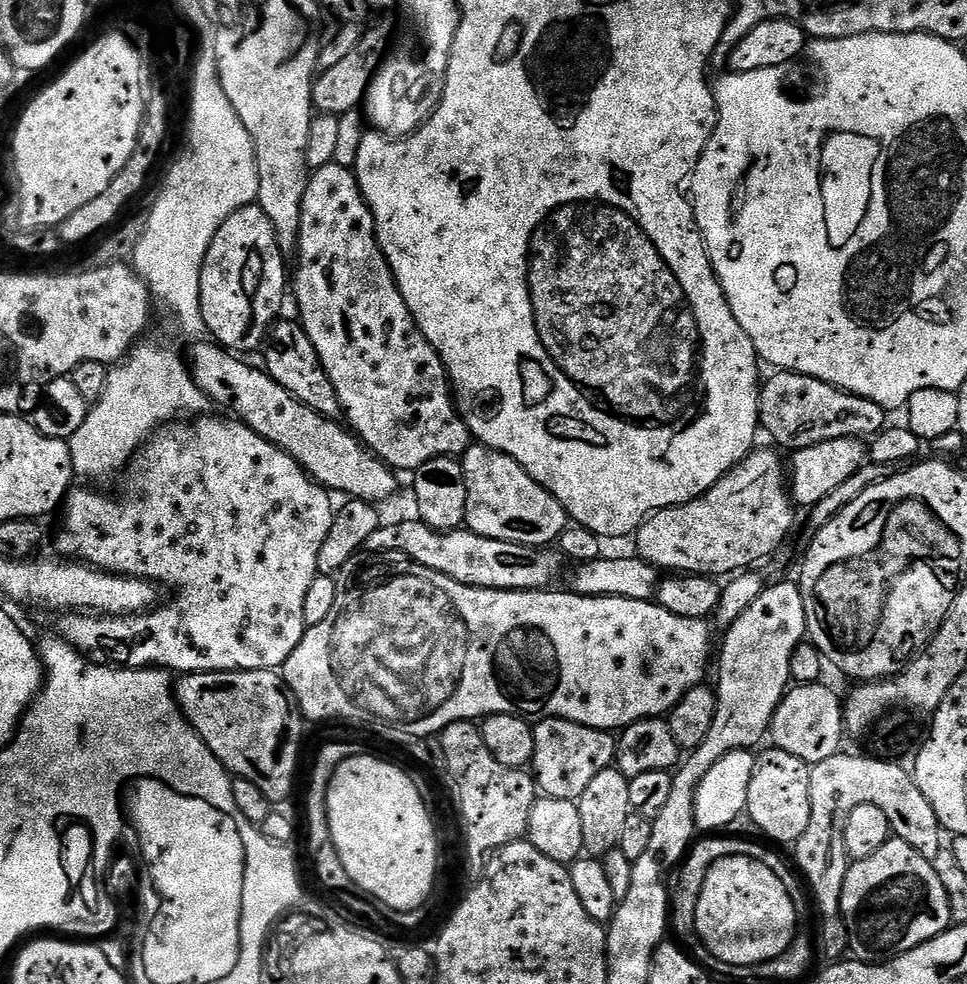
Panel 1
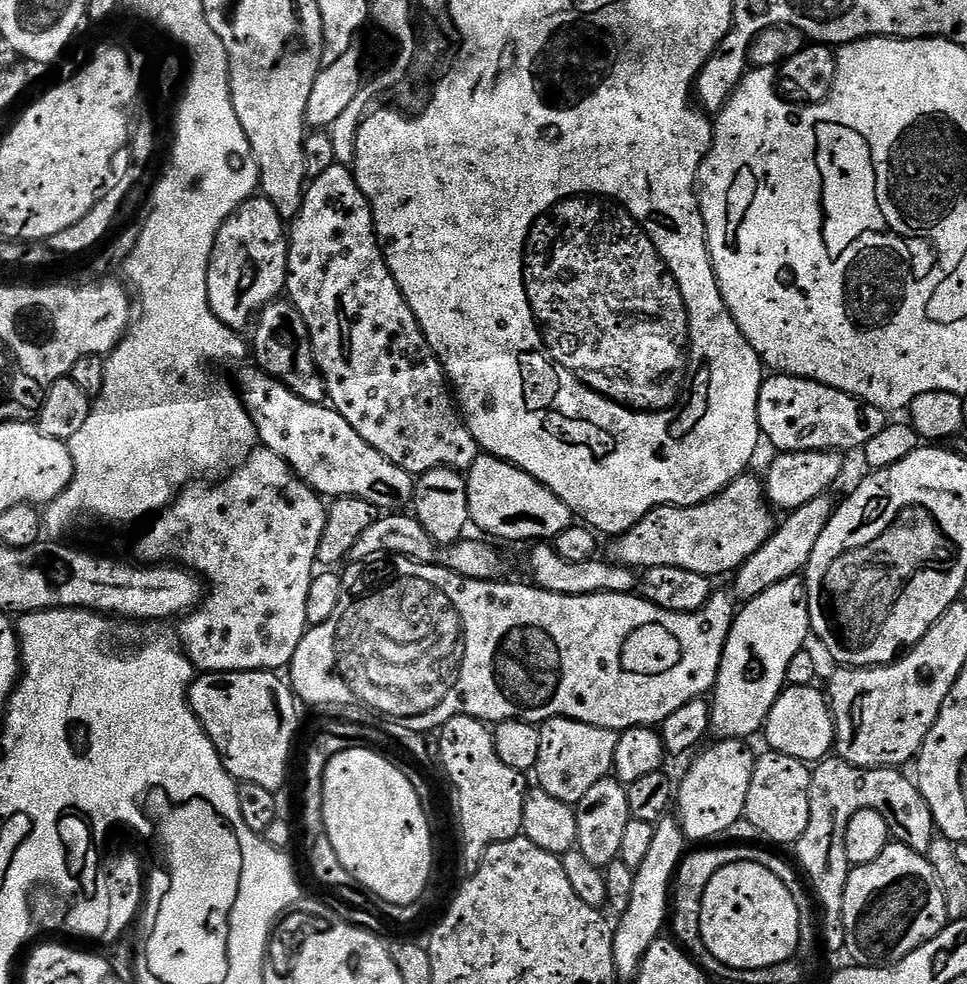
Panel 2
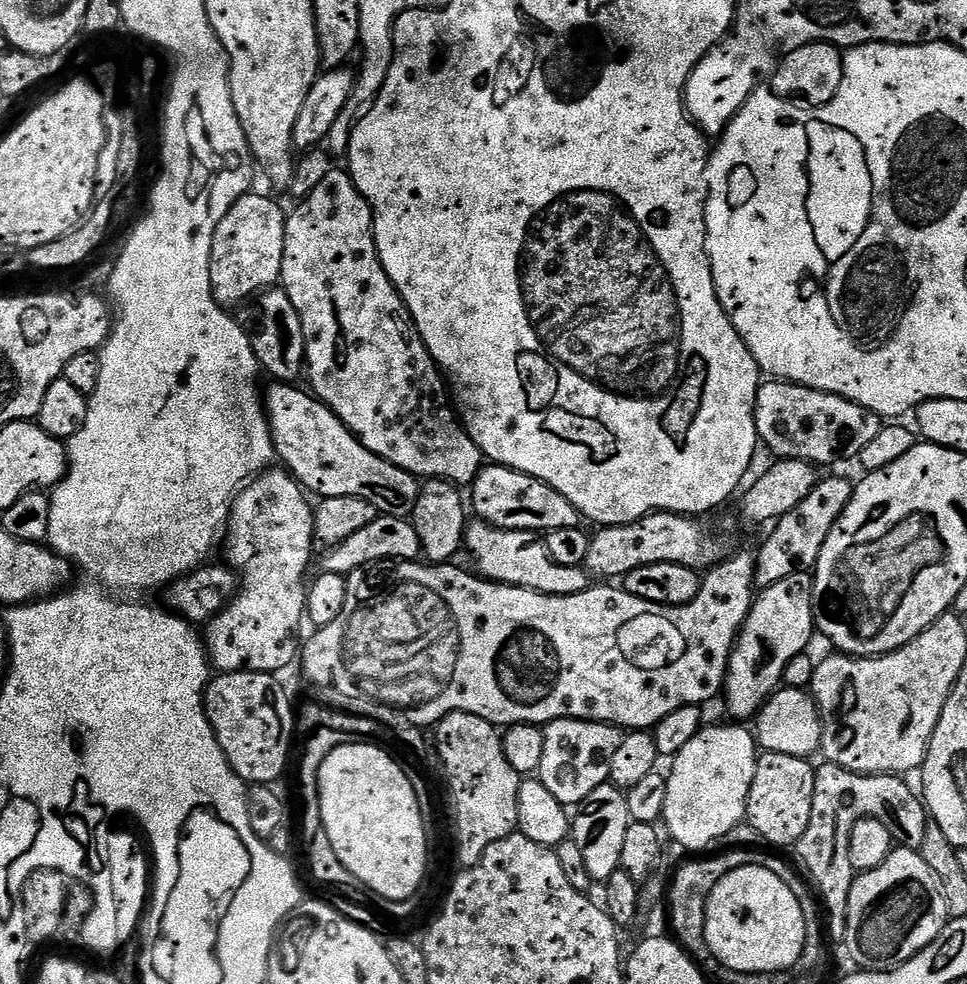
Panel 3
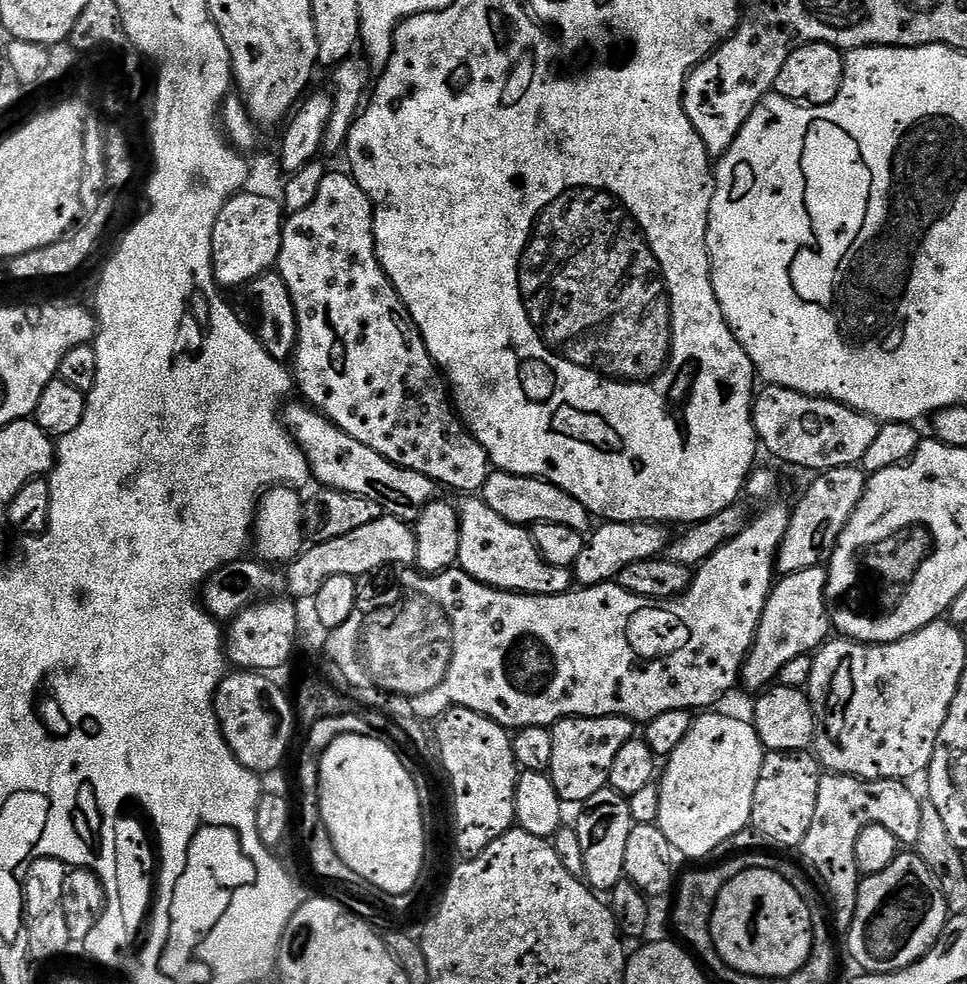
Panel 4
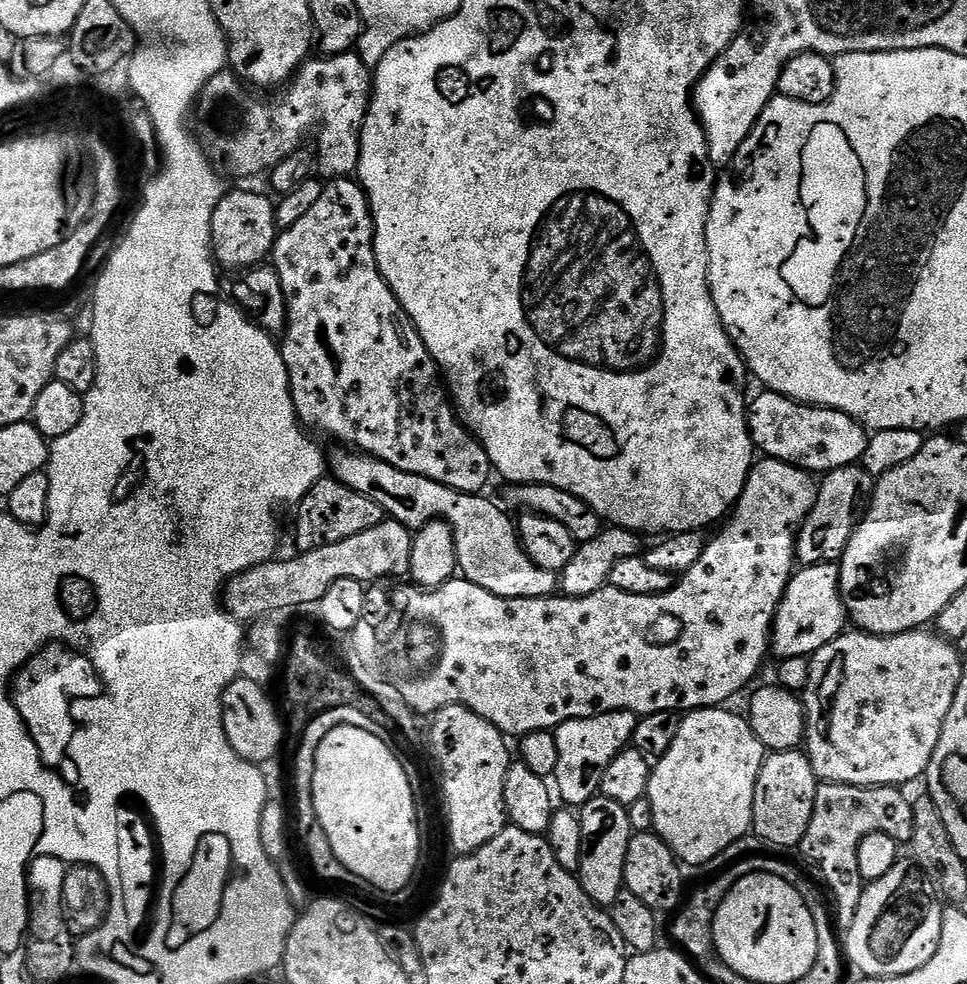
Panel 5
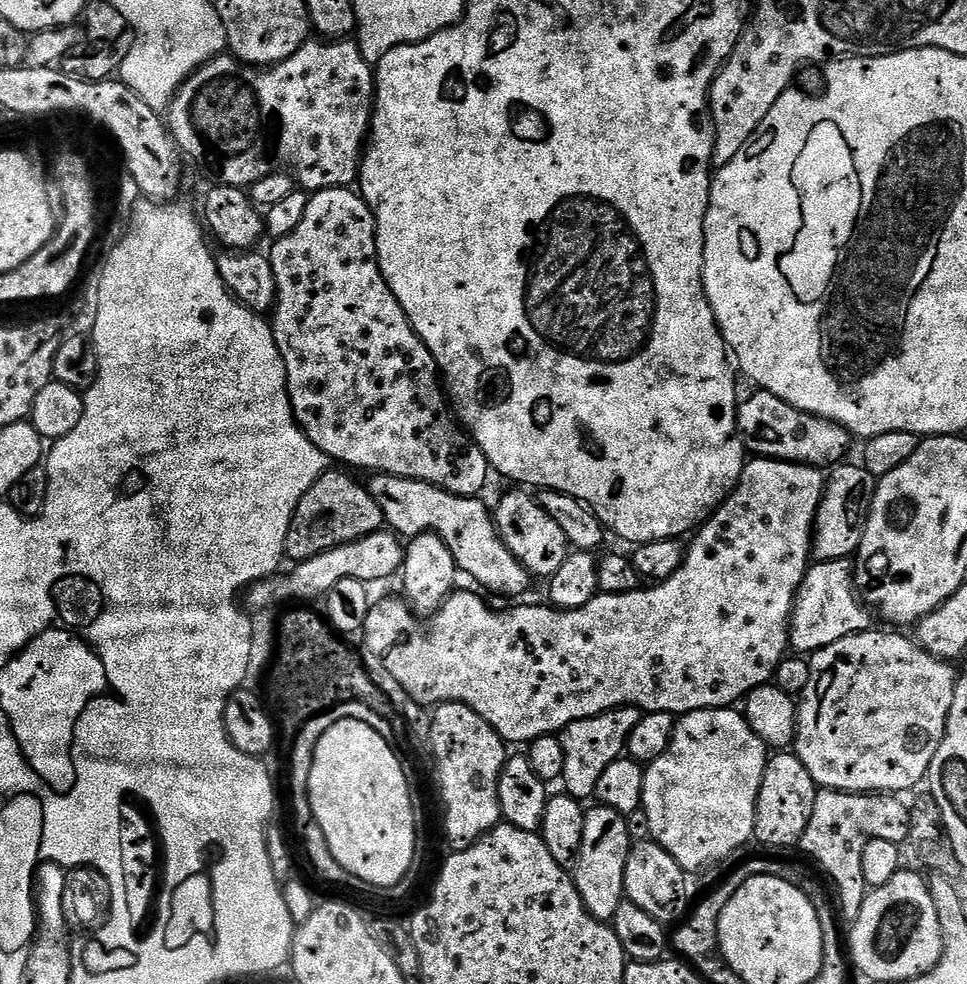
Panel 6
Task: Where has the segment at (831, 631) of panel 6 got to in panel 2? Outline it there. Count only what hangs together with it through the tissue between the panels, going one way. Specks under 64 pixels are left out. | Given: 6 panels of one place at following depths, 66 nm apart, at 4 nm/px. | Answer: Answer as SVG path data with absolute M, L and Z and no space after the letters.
M791 576L778 582L778 586L770 586L770 590L762 590L762 594L747 601L737 611L736 621L726 638L716 686L710 696L710 728L713 733L717 732L720 740L747 741L748 736L755 732L757 735L763 729L774 702L786 687L790 658L805 651L807 644L804 643L810 640L811 626L808 617L808 590L800 576Z

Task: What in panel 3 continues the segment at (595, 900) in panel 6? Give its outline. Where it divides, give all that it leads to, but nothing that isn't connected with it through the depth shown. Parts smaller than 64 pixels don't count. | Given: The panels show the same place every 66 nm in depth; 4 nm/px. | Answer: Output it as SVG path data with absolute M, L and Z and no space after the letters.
M609 782L598 786L590 798L579 805L572 820L571 839L575 840L578 850L582 850L582 859L586 861L586 870L594 882L607 882L610 874L621 871L622 845L626 839L626 830L633 823L628 813L628 798L621 789Z

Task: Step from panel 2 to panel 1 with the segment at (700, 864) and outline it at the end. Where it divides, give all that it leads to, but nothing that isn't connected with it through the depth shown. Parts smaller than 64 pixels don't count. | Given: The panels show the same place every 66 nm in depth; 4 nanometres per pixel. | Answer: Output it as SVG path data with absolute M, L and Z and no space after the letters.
M708 834L693 843L692 847L688 849L688 855L684 857L675 873L674 887L670 892L671 931L673 933L676 931L675 939L685 949L690 950L692 959L704 966L711 965L713 958L707 948L701 944L700 937L696 935L696 915L698 914L698 894L702 894L702 882L706 882L706 874L710 874L710 866L714 866L714 862L718 862L722 858L731 856L750 856L753 860L764 860L766 856L754 841L739 840L736 836L724 835L728 834Z

